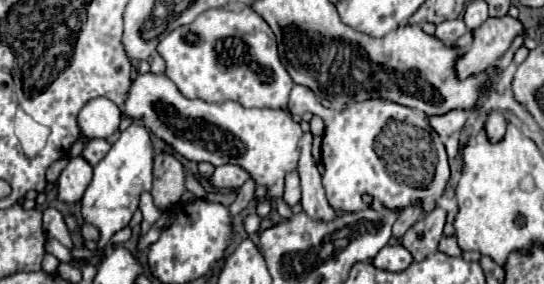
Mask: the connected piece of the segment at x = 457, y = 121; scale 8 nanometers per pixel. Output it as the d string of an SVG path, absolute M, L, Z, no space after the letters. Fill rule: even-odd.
M453 110L451 114L431 116L429 122L431 122L433 130L445 140L445 138L449 138L451 134L455 134L455 132L459 132L463 128L463 124L465 124L465 120L467 120L469 114L471 112L465 112L465 110Z

